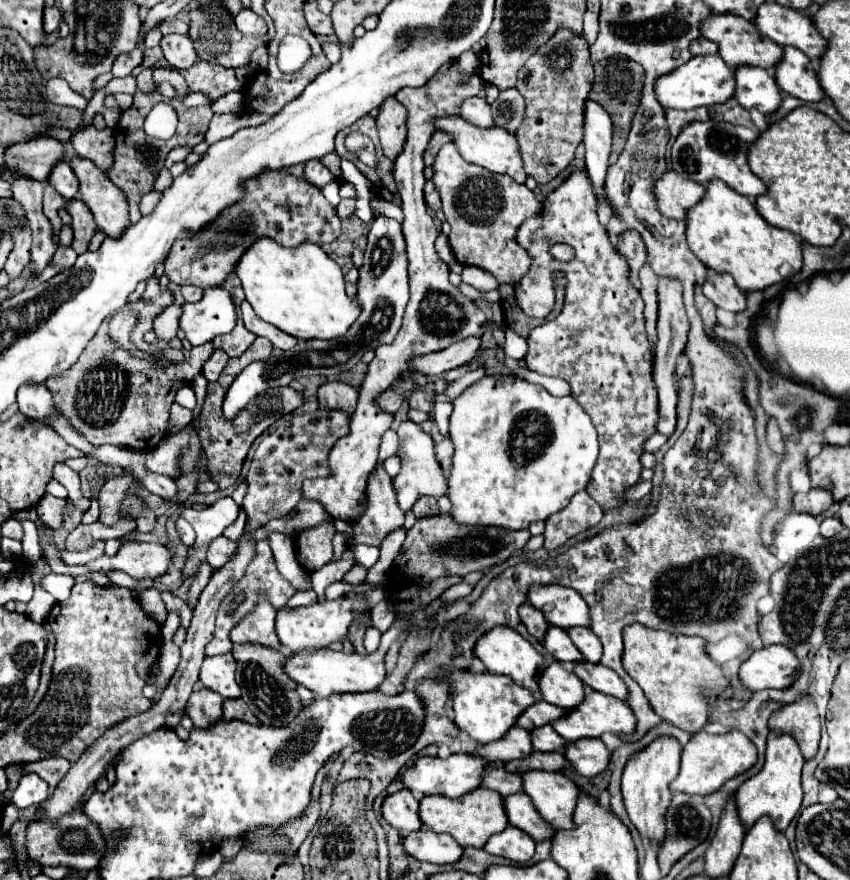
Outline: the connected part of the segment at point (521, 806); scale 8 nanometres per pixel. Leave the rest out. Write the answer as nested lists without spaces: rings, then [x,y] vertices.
[[[523,791],[513,793],[509,797],[503,797],[503,805],[505,805],[505,813],[509,817],[509,823],[523,829],[525,833],[529,833],[535,841],[553,837],[555,831],[549,829],[545,825],[545,821],[541,821],[541,817],[537,817],[533,803],[529,801],[529,797],[525,797]]]

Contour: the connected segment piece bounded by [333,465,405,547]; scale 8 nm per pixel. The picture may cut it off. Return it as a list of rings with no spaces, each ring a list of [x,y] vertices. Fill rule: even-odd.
[[[377,465],[369,479],[367,479],[367,511],[365,515],[361,517],[359,523],[350,525],[346,521],[340,519],[334,519],[333,525],[335,525],[336,531],[343,531],[343,533],[349,533],[349,541],[351,543],[365,543],[365,545],[381,545],[383,537],[399,527],[403,527],[403,521],[405,521],[405,511],[401,511],[399,503],[397,503],[397,493],[393,489],[393,481],[391,477],[387,475],[385,467],[383,465]]]

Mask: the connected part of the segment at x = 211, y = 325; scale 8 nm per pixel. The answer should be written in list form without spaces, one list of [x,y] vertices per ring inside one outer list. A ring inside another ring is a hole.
[[[205,289],[201,301],[183,303],[179,329],[191,345],[209,343],[217,335],[225,335],[235,327],[235,305],[223,289]]]

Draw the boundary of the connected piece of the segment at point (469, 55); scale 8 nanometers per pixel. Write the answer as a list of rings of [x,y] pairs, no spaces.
[[[465,51],[457,61],[461,65],[461,71],[467,75],[477,75],[481,69],[481,57],[475,51]]]

